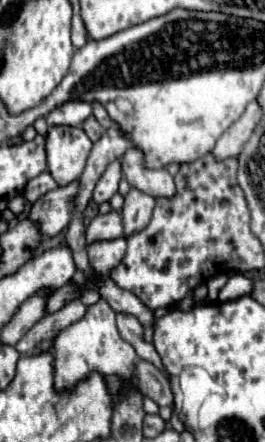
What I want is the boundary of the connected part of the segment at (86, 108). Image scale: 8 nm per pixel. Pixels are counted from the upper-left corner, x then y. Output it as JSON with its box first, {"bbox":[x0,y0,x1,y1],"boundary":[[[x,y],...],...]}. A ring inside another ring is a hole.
{"bbox":[46,101,92,125],"boundary":[[[68,101],[46,115],[48,125],[82,125],[92,115],[92,105],[86,101]]]}

